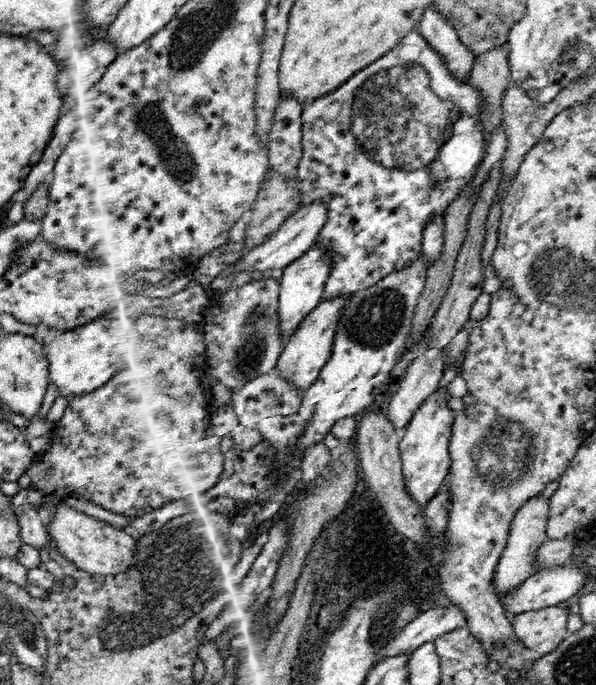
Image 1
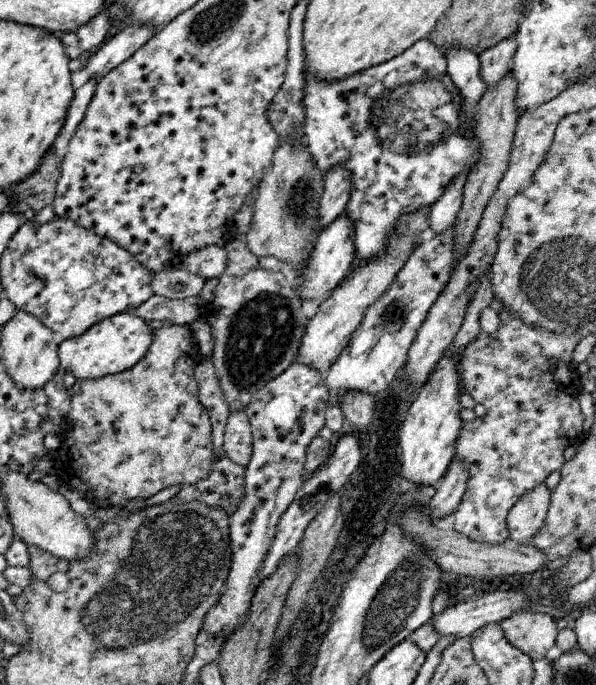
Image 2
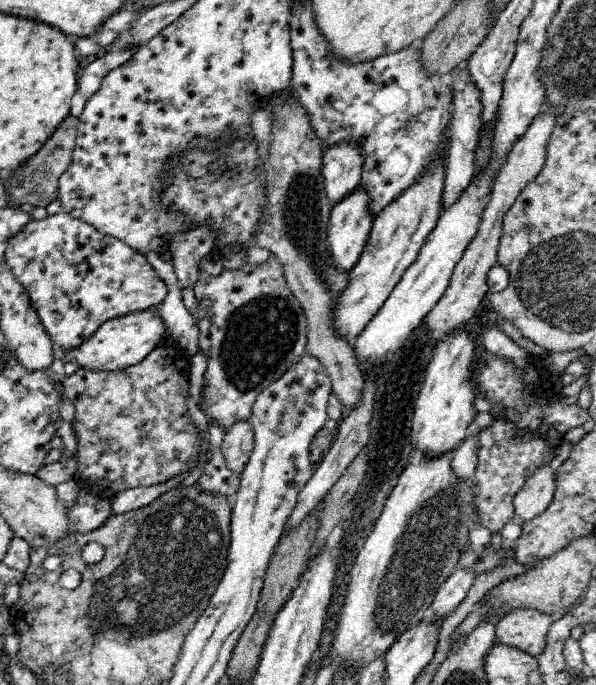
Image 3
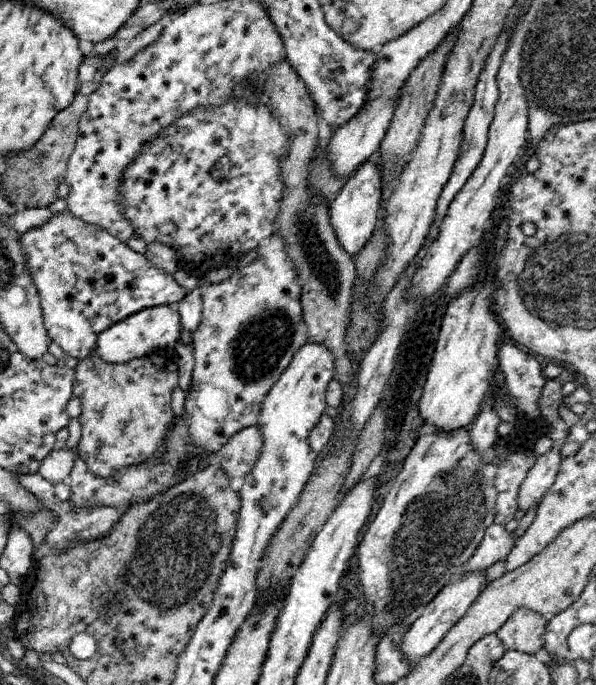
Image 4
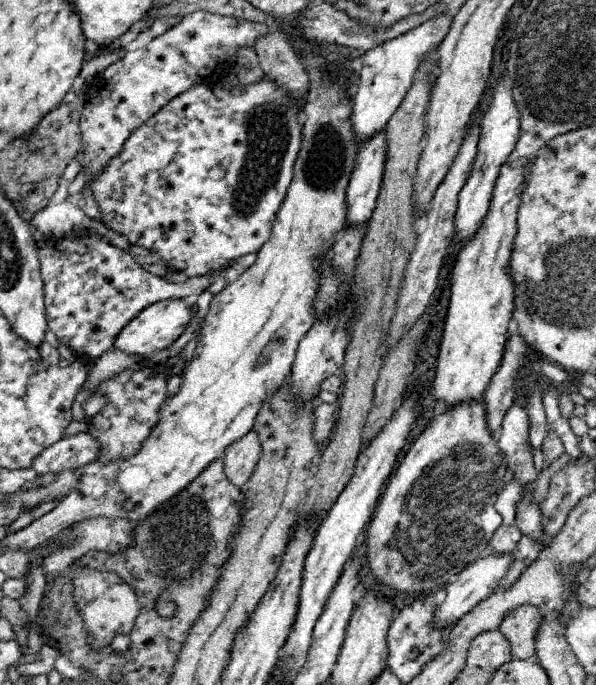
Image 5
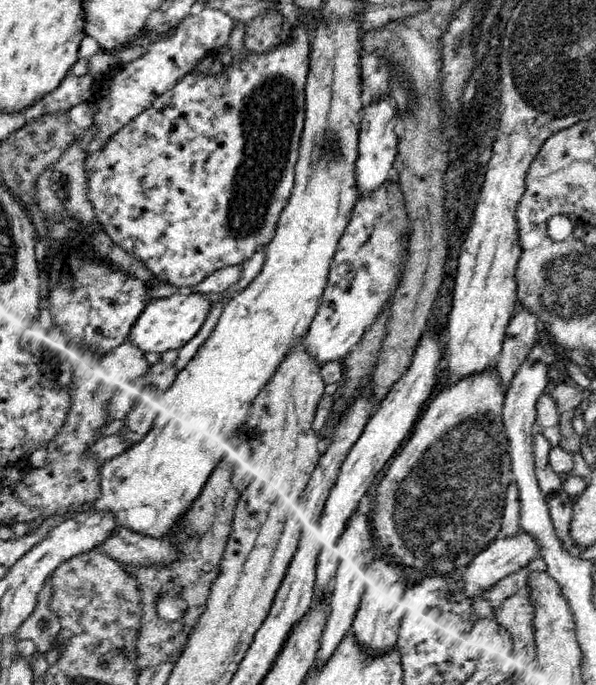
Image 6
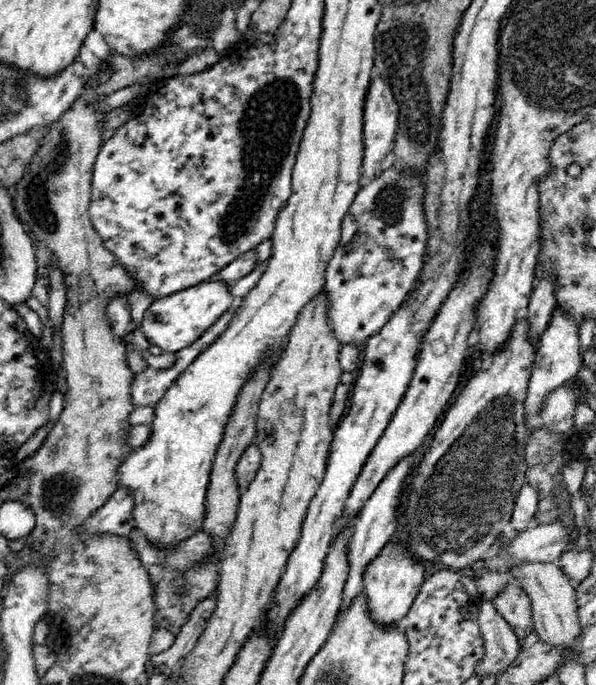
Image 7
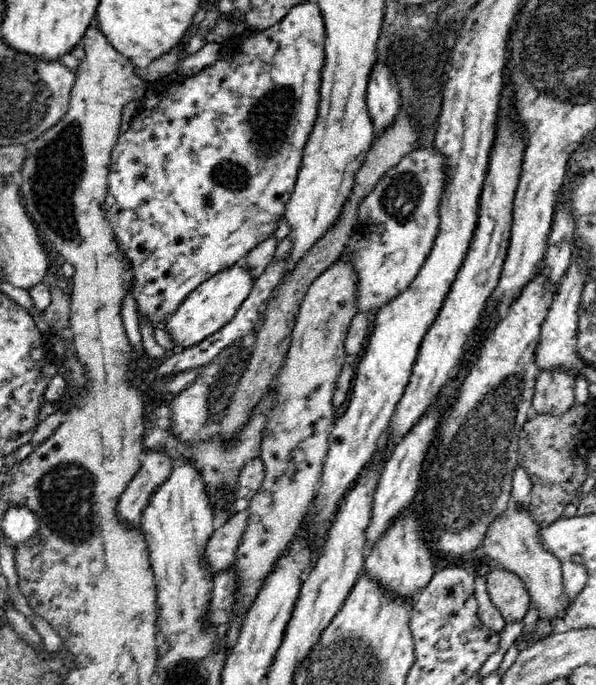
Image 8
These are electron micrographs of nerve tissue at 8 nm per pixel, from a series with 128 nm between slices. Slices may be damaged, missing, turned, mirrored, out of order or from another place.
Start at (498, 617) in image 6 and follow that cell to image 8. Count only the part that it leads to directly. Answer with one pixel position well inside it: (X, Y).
(507, 590)

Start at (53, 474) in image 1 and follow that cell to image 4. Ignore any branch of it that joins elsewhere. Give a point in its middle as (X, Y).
(127, 408)

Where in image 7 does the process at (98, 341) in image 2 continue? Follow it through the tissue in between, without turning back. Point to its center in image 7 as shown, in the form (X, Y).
(173, 322)

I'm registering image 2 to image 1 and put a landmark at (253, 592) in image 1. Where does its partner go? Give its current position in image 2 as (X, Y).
(247, 598)

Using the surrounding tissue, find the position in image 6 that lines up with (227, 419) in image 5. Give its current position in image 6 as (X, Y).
(221, 423)

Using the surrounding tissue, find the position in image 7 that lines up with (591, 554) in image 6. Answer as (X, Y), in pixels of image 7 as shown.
(594, 555)

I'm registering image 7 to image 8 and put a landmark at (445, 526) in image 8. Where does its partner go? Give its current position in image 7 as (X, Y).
(449, 527)

